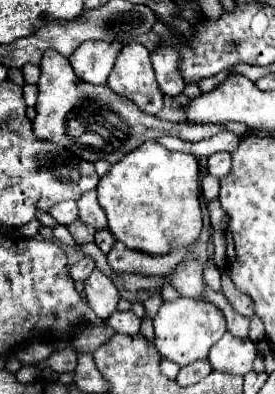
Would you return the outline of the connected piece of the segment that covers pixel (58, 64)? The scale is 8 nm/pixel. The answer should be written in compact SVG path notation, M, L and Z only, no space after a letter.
M47 52L41 64L41 80L37 84L37 118L33 120L33 130L37 138L53 140L59 146L71 150L75 156L95 162L107 160L117 162L145 140L155 140L161 136L175 136L187 142L201 142L205 138L213 138L219 132L229 132L221 124L179 124L179 122L163 122L157 116L143 112L131 100L111 92L109 86L93 86L79 80L71 68L69 58L59 56L59 52Z

